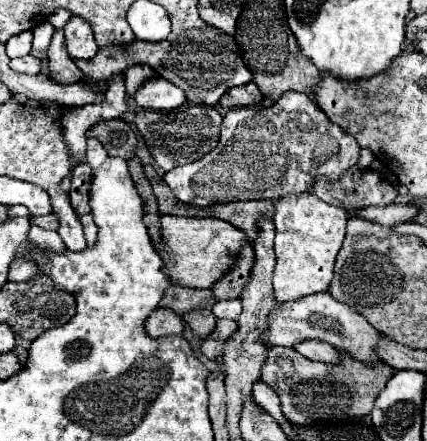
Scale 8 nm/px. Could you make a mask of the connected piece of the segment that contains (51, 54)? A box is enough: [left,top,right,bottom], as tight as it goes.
[47,28,83,84]

